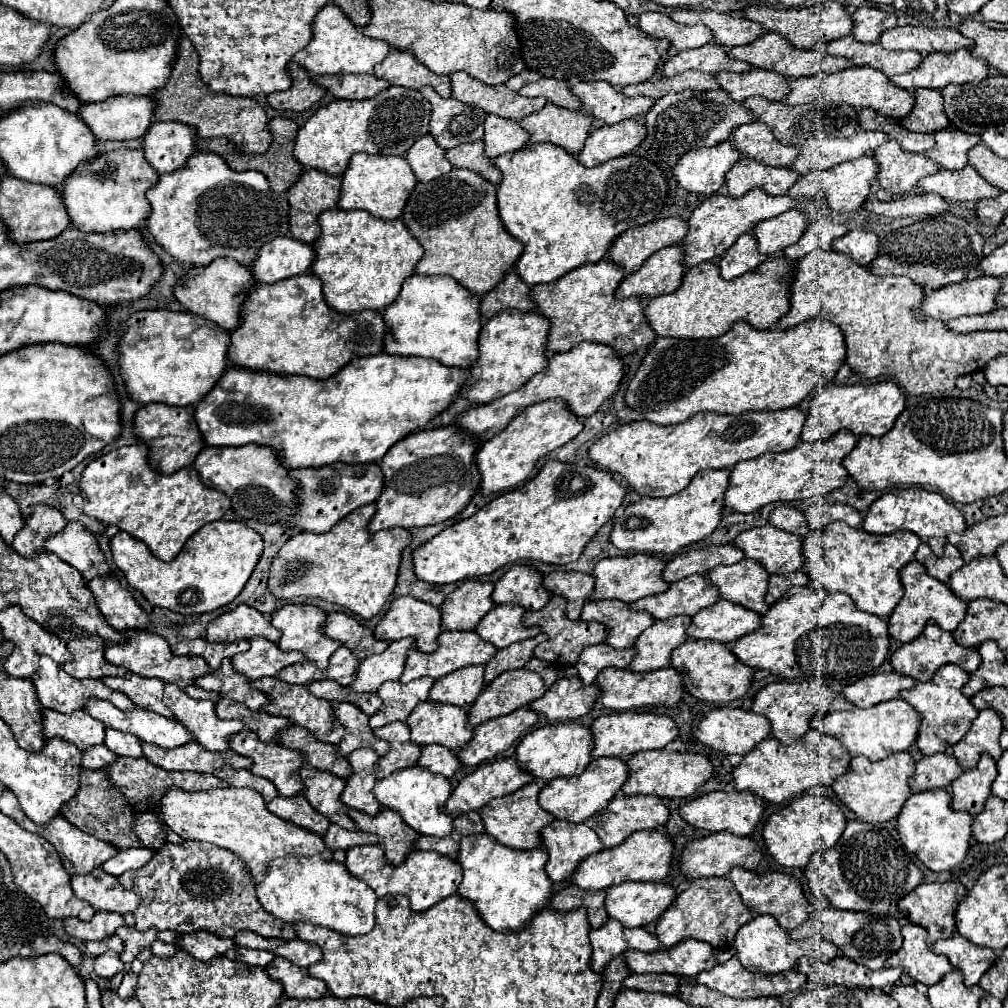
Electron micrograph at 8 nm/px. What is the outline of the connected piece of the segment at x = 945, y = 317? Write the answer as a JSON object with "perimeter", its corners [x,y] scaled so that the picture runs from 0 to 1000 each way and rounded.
{"perimeter":[[[970,275],[964,279],[944,281],[940,285],[933,285],[931,289],[923,289],[915,299],[915,314],[925,314],[940,320],[952,313],[968,313],[980,311],[986,307],[988,291],[994,283],[990,275]]]}

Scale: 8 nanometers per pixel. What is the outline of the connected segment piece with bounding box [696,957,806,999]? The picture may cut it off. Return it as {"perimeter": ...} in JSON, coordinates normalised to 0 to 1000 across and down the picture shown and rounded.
{"perimeter":[[[730,949],[720,955],[712,955],[704,963],[690,967],[690,973],[710,981],[722,989],[774,989],[780,983],[792,983],[800,975],[800,967],[794,963],[780,963],[772,967],[756,967],[740,963]]]}

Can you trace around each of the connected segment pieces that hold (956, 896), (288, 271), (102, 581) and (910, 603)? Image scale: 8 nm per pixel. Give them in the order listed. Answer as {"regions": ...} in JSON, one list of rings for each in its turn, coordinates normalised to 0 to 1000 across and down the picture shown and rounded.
{"regions":[[[[948,874],[915,876],[905,886],[901,886],[895,894],[891,894],[891,902],[903,916],[919,920],[921,922],[921,936],[927,938],[927,934],[946,928],[946,924],[948,924],[946,908],[948,908],[948,902],[956,890],[958,890],[958,880],[954,876],[948,876]]],[[[274,235],[254,251],[248,269],[252,279],[256,281],[274,281],[278,277],[304,271],[310,259],[310,243],[294,239],[290,235]]],[[[95,572],[87,578],[87,584],[95,592],[99,608],[119,628],[129,624],[145,624],[149,618],[147,608],[133,596],[131,588],[123,584],[113,572]]],[[[903,557],[897,564],[895,564],[895,580],[897,580],[897,592],[893,594],[893,598],[889,600],[887,608],[881,614],[881,624],[883,630],[895,638],[903,638],[907,636],[915,624],[919,622],[921,616],[929,616],[937,626],[948,626],[948,622],[952,620],[952,616],[956,614],[958,608],[958,598],[952,592],[946,592],[944,584],[940,584],[938,578],[931,576],[929,572],[923,572],[917,564],[915,559],[911,557]]]]}

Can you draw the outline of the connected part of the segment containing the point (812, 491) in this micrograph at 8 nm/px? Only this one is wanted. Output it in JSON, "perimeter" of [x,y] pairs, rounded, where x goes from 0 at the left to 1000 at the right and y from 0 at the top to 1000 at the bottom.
{"perimeter":[[[833,428],[823,434],[823,438],[794,439],[772,451],[756,451],[746,457],[734,457],[726,465],[722,485],[718,489],[718,503],[730,509],[746,509],[768,497],[792,497],[819,491],[837,481],[841,467],[835,463],[835,455],[847,445],[847,441],[849,434],[843,428]]]}

